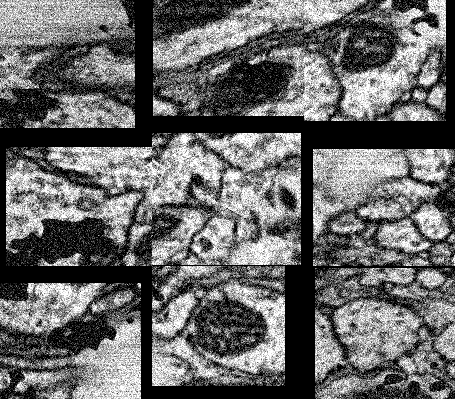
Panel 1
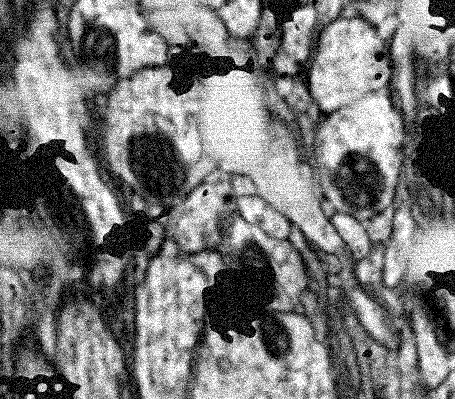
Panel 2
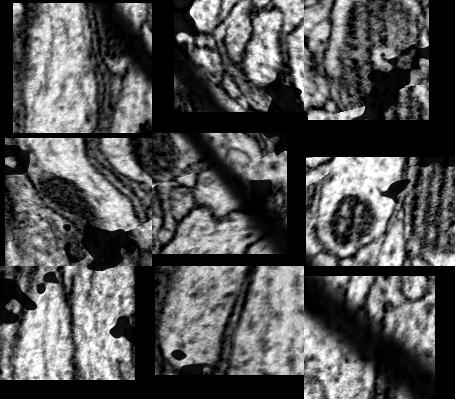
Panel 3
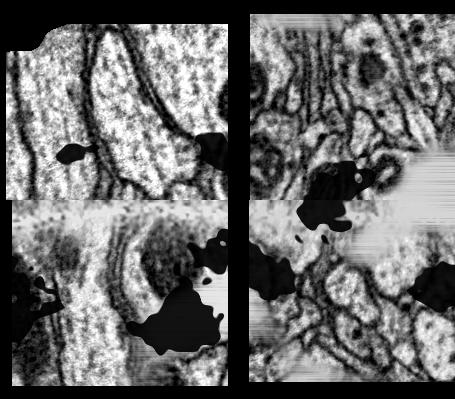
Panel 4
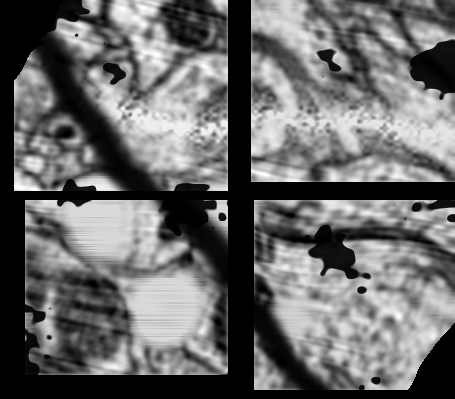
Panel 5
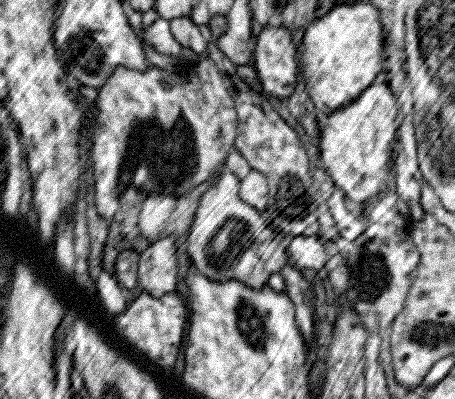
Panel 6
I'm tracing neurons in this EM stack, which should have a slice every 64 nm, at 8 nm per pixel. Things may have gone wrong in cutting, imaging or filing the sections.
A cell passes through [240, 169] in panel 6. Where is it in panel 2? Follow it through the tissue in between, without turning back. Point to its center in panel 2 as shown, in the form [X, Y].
[243, 186]

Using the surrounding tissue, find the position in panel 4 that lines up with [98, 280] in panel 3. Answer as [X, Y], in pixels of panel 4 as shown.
[57, 169]

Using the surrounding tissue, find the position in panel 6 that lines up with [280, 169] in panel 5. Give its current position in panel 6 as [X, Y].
[157, 256]

